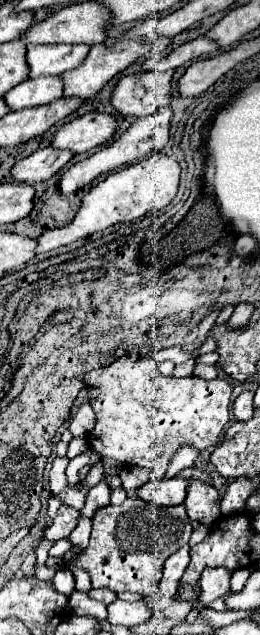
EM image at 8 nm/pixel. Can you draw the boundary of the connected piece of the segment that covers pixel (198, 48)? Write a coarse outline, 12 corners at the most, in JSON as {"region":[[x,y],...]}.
{"region":[[203,36],[175,48],[163,60],[147,60],[141,72],[175,70],[213,54],[219,46]]}

